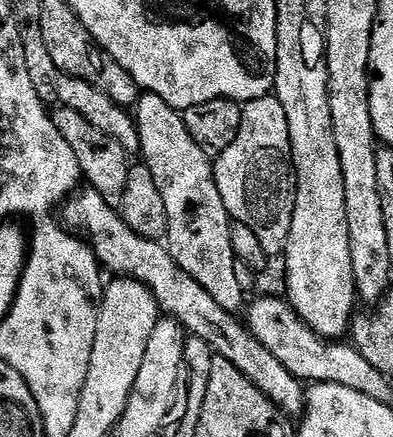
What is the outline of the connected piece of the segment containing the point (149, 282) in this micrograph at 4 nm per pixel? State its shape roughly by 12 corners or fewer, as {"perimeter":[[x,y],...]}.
{"perimeter":[[88,186],[59,216],[118,277],[227,358],[286,416],[297,380],[164,243],[135,234]]}

